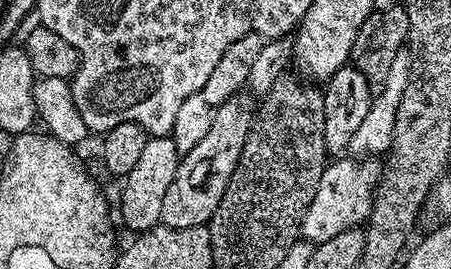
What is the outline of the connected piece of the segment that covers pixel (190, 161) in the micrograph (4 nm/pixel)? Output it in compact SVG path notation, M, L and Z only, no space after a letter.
M235 96L217 106L212 116L212 128L208 128L204 140L179 157L176 176L172 176L172 185L164 196L164 204L160 204L161 225L168 228L196 228L209 223L224 196L224 188L228 188L228 180L232 180L232 172L236 172L240 152L244 152L251 117L252 106L242 96Z

